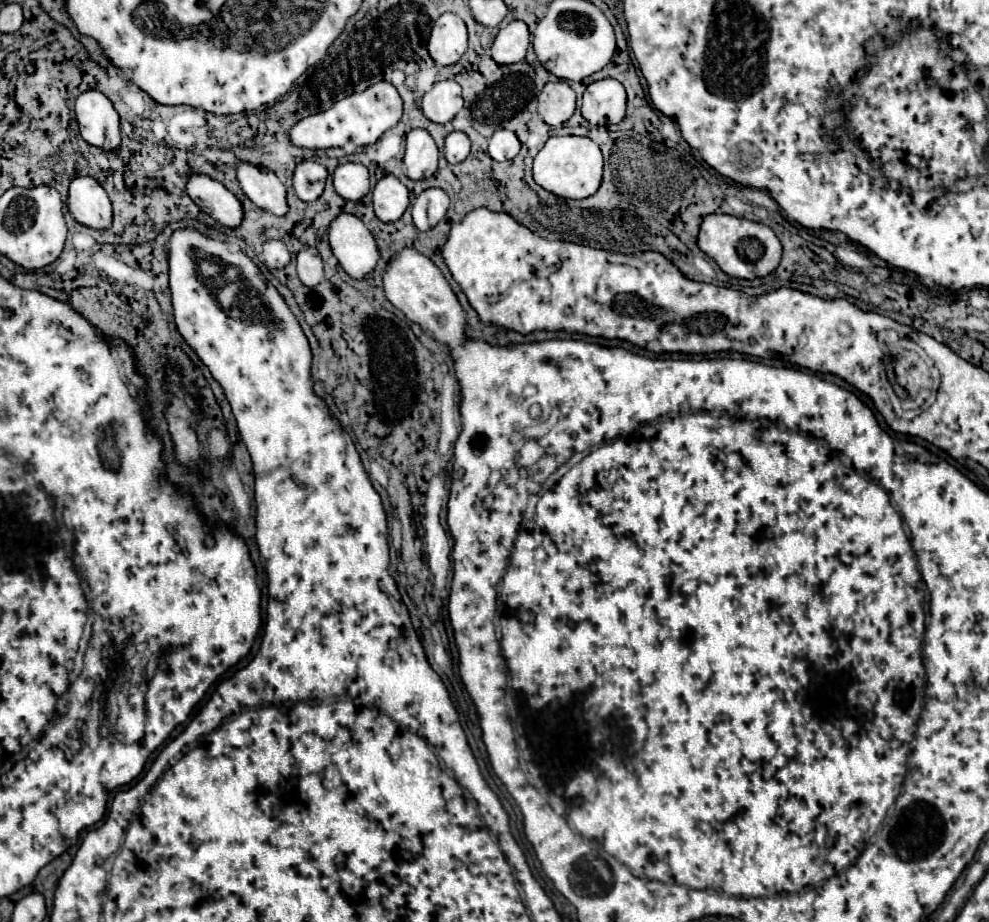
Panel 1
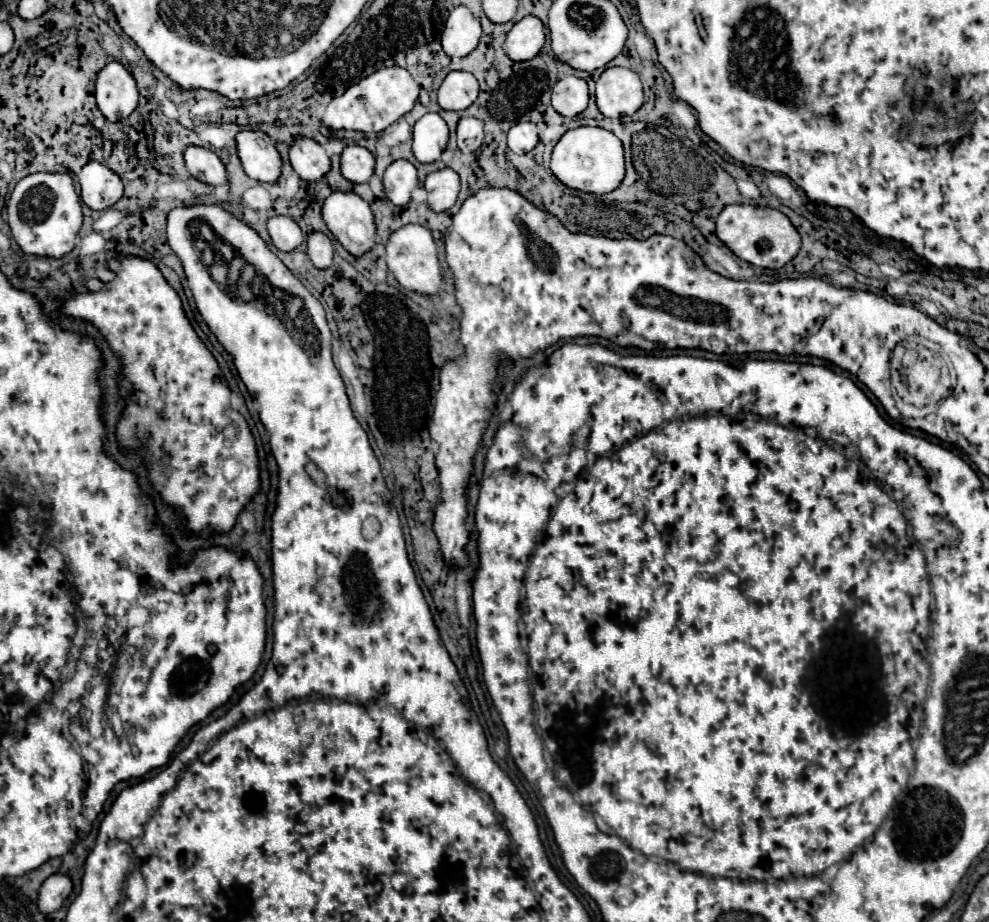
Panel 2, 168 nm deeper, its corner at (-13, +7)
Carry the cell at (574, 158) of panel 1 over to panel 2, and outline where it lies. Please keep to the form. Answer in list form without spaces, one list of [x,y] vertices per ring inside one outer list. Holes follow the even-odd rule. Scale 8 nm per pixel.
[[[580,126],[574,130],[568,130],[552,152],[550,170],[554,176],[566,184],[568,188],[590,192],[590,194],[606,194],[618,188],[618,184],[624,178],[624,150],[622,142],[604,128],[592,128],[592,126]]]

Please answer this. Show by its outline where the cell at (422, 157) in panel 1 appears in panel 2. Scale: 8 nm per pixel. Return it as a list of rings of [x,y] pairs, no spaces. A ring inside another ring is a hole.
[[[438,114],[422,116],[414,126],[412,152],[418,162],[434,164],[442,158],[448,144],[448,126]]]

